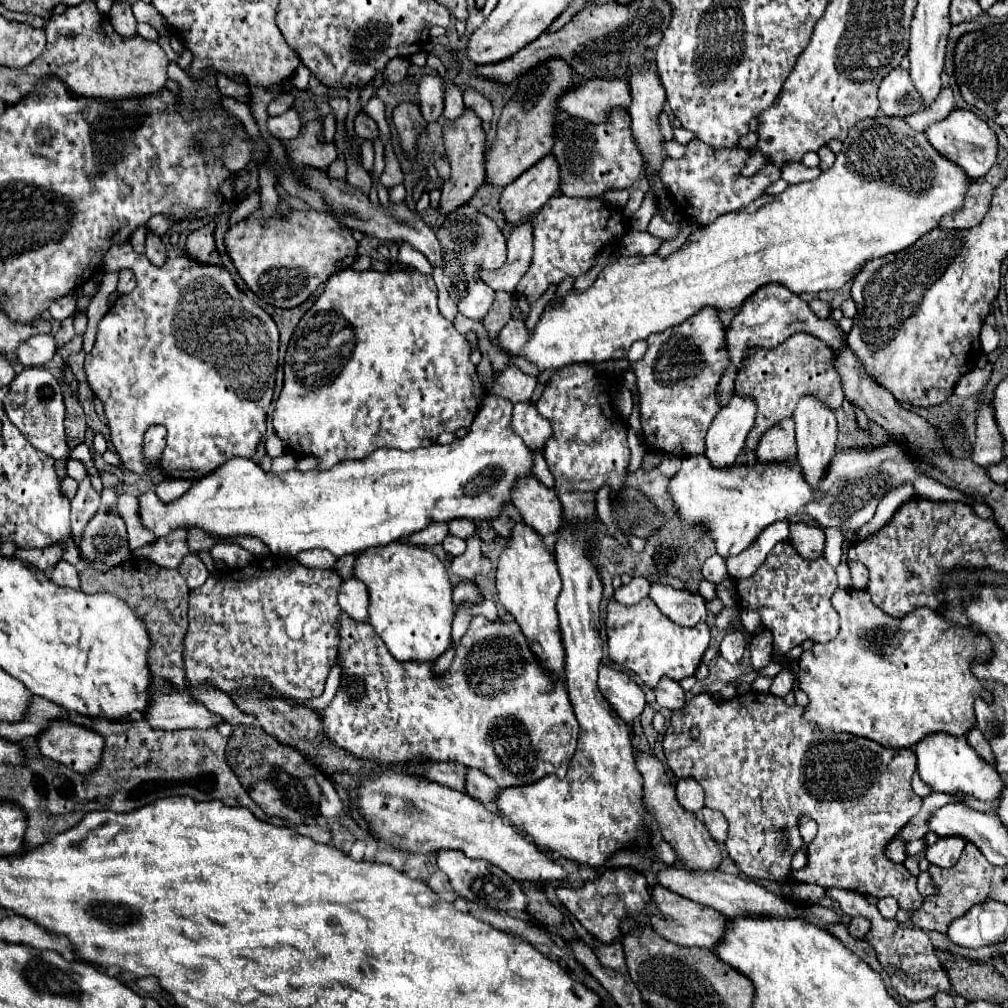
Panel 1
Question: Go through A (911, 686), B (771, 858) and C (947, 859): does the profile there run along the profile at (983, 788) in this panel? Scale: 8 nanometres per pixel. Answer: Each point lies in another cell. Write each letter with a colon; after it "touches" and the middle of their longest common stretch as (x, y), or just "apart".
A: touches (939, 732)
B: touches (916, 759)
C: apart

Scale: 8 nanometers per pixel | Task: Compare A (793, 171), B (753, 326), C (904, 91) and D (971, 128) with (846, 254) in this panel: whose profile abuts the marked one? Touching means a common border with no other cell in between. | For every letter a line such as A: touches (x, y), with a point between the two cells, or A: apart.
A: touches (806, 180)
B: touches (771, 283)
C: touches (890, 116)
D: touches (946, 157)

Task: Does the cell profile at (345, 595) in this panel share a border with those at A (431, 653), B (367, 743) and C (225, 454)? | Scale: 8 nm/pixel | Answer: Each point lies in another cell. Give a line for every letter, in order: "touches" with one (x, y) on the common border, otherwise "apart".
A: touches (369, 595)
B: touches (352, 617)
C: apart

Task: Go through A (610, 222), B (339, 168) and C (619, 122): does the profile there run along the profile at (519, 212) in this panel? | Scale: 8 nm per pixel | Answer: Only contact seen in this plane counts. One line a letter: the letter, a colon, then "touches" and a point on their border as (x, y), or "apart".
A: touches (543, 205)
B: apart
C: touches (558, 172)

